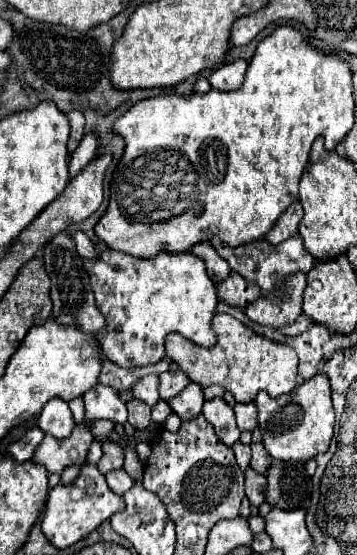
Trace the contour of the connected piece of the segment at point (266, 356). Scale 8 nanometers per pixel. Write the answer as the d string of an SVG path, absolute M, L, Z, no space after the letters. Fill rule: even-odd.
M216 315L212 327L218 335L218 343L214 347L198 347L182 335L168 335L166 355L202 387L222 385L226 391L232 391L238 403L250 403L258 395L258 391L266 391L270 397L280 397L290 393L296 387L298 375L298 357L290 345L274 343L262 335L256 335L250 327L234 319L232 315Z

